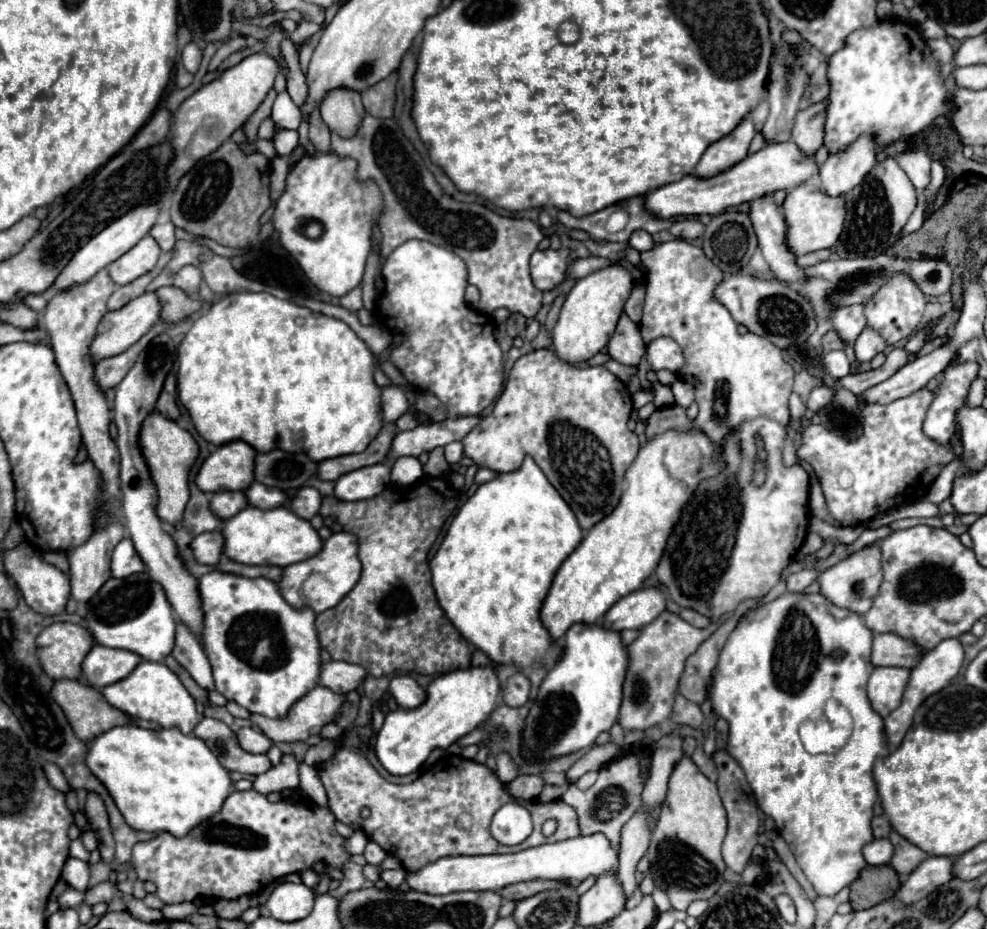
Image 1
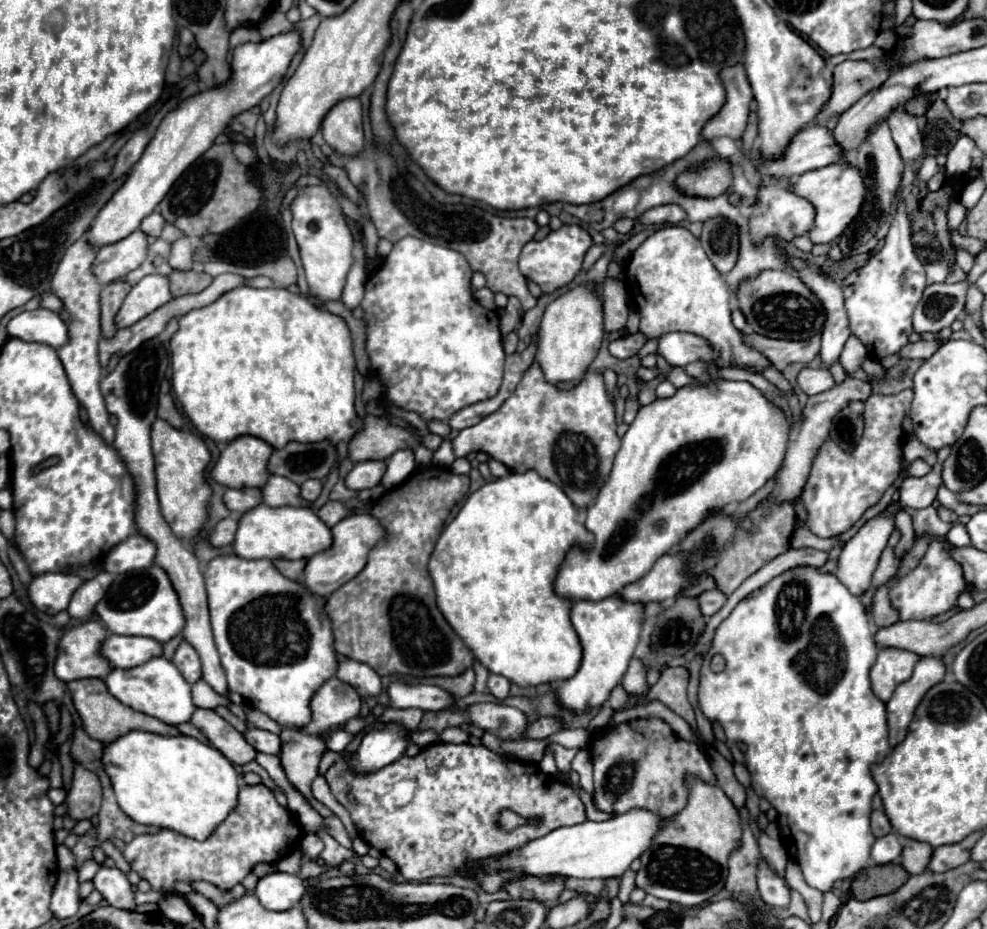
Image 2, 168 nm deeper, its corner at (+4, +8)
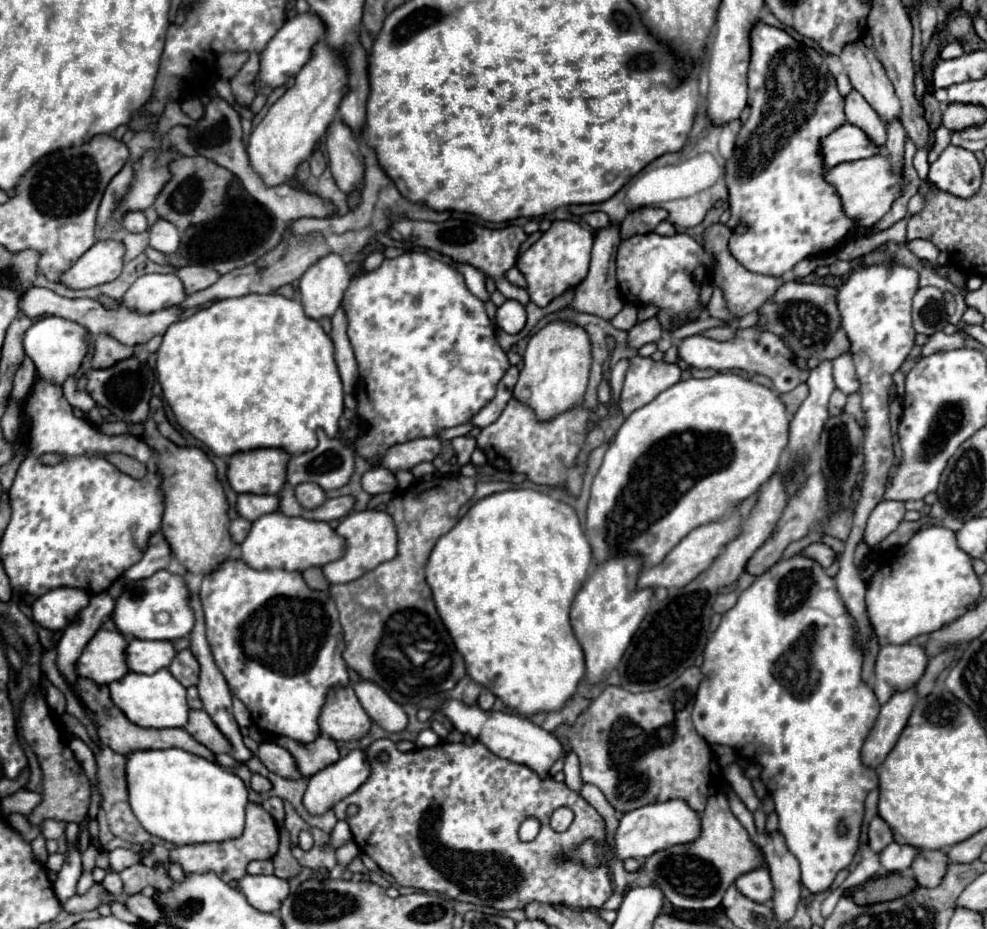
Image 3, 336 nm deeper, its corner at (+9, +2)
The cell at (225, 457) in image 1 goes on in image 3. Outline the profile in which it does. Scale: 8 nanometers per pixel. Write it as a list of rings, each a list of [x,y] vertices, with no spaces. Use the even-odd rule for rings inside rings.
[[[253,449],[235,453],[229,461],[227,479],[237,493],[277,495],[287,483],[285,471],[291,455],[283,449]]]

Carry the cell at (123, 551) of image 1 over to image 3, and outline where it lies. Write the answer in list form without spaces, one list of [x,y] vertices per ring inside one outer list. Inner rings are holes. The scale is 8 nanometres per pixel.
[[[155,533],[149,541],[149,547],[143,555],[143,559],[139,563],[135,563],[133,567],[129,567],[123,577],[131,579],[131,581],[137,581],[137,579],[145,579],[145,577],[151,577],[153,573],[161,571],[161,569],[167,569],[171,561],[171,547],[167,543],[167,539],[163,537],[163,533]]]

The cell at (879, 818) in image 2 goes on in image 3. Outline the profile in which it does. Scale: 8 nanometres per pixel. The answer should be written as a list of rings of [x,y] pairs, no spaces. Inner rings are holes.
[[[873,817],[869,823],[869,847],[871,847],[871,851],[881,853],[891,841],[893,841],[891,827],[881,817]]]

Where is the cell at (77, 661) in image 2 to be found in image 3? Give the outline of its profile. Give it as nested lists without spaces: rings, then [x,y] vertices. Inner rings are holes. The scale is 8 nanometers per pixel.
[[[99,629],[77,661],[79,677],[93,679],[99,685],[109,685],[127,675],[127,643],[127,637],[119,631]]]

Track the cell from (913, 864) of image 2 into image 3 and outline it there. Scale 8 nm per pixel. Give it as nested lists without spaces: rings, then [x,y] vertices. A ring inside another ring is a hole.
[[[921,851],[921,855],[911,865],[915,879],[921,887],[937,887],[949,867],[949,857],[945,851]]]

